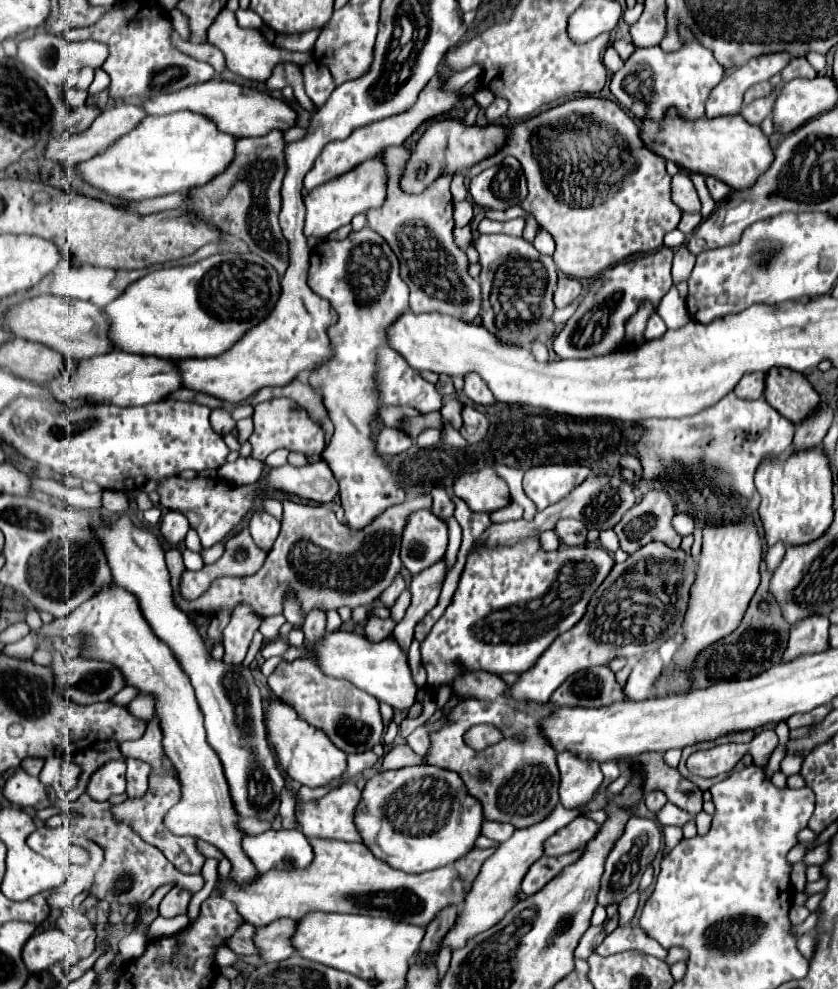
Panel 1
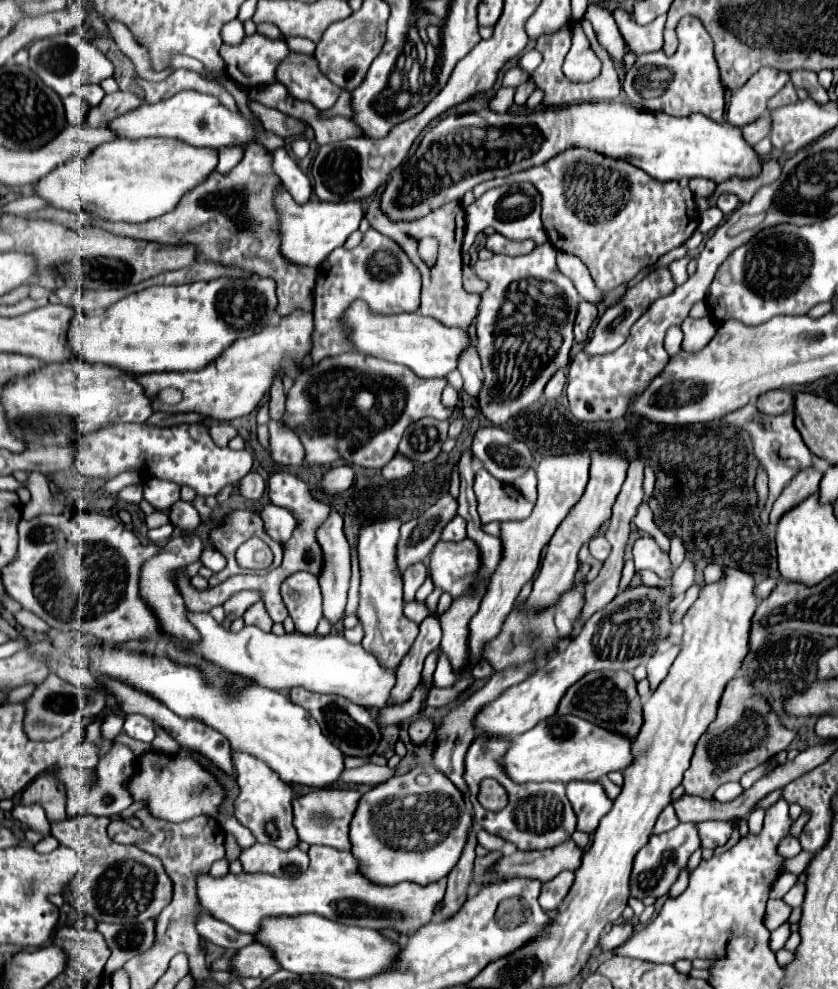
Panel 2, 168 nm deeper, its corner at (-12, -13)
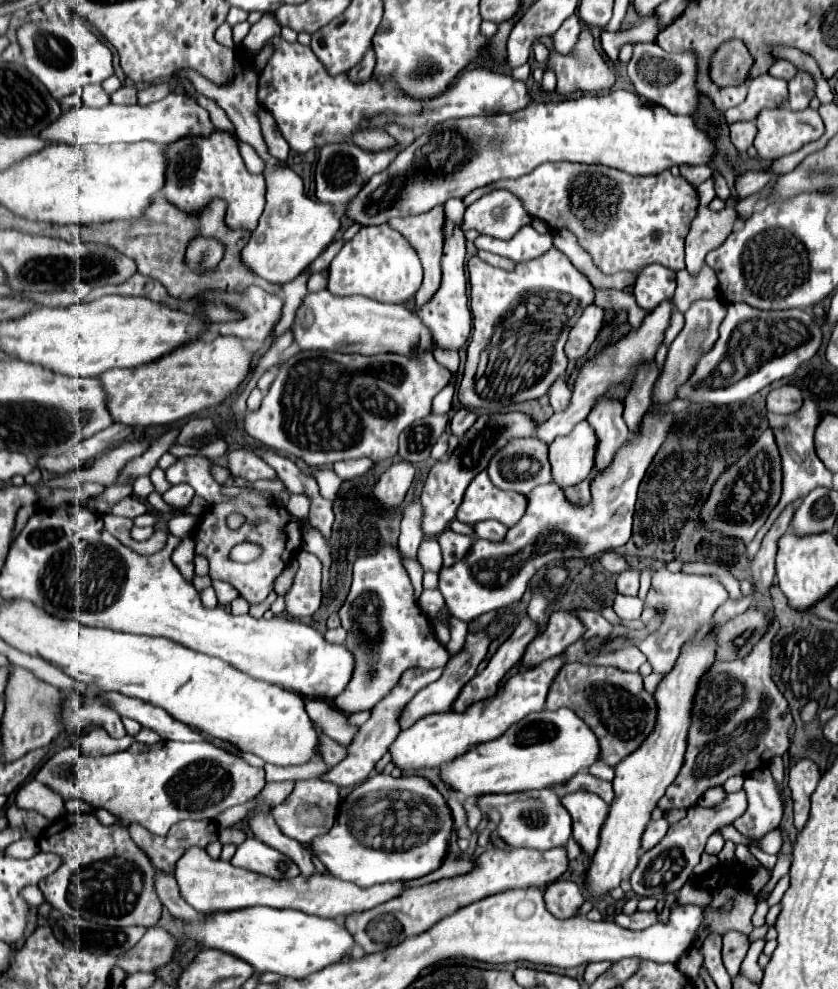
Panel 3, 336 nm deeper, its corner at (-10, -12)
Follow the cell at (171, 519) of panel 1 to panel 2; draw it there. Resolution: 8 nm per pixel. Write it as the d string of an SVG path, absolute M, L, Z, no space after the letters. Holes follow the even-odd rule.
M184 500L176 502L170 508L168 516L170 516L170 522L174 526L182 528L182 530L196 530L200 526L200 522L202 522L200 516L198 516L198 512L196 512L196 508L192 506L192 502L184 502Z

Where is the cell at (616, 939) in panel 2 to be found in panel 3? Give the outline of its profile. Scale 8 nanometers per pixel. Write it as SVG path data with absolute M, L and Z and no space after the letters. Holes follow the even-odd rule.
M652 909L652 911L636 911L636 913L632 913L632 915L618 913L618 915L614 917L614 921L616 921L618 925L626 927L626 929L638 931L638 929L646 929L646 927L658 923L658 913L656 913L654 909Z

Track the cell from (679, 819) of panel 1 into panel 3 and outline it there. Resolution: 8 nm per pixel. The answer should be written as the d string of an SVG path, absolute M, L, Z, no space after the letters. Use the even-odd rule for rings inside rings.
M712 833L708 837L708 843L706 843L706 849L704 851L710 853L710 855L718 855L722 851L722 847L724 847L724 839L718 833Z

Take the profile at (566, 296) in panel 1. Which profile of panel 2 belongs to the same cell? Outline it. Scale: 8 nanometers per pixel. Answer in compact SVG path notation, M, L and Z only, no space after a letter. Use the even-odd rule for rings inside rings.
M580 302L578 304L578 314L576 314L576 322L574 322L576 342L584 342L588 338L588 330L594 324L596 316L598 316L598 310L592 302Z

